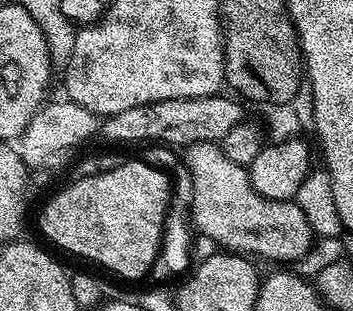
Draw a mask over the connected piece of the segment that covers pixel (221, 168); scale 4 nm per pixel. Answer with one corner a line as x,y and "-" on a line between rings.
202,141
186,146
183,161
191,176
191,207
189,217
200,234
215,241
216,246
234,254
248,255
250,258
264,257
267,261
299,261
311,249
311,240
316,240
315,230
311,228
304,211
294,200
270,201
251,186
250,172
244,166
233,163
225,155
222,144

